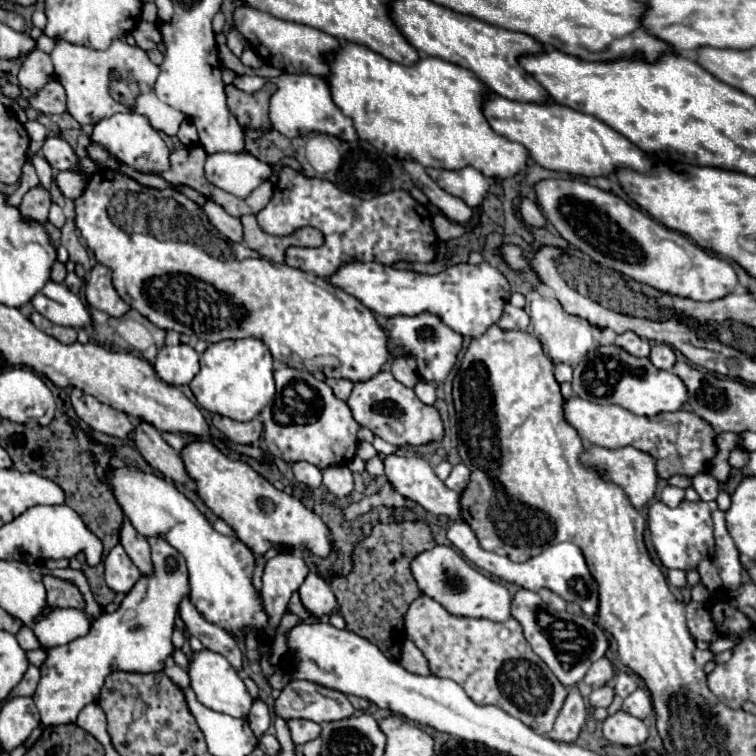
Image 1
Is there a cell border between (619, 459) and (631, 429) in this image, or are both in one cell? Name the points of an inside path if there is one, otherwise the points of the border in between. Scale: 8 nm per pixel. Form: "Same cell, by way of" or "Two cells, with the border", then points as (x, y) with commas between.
Two cells, with the border (586, 444), (601, 446), (608, 450), (617, 450), (626, 446), (642, 450), (642, 452), (650, 454), (654, 458), (656, 472), (661, 481)

